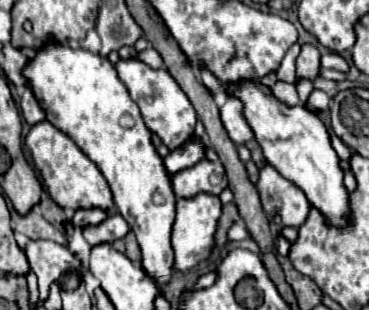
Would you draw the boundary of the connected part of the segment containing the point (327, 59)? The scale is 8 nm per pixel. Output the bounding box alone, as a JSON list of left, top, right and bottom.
[321,52,349,72]

